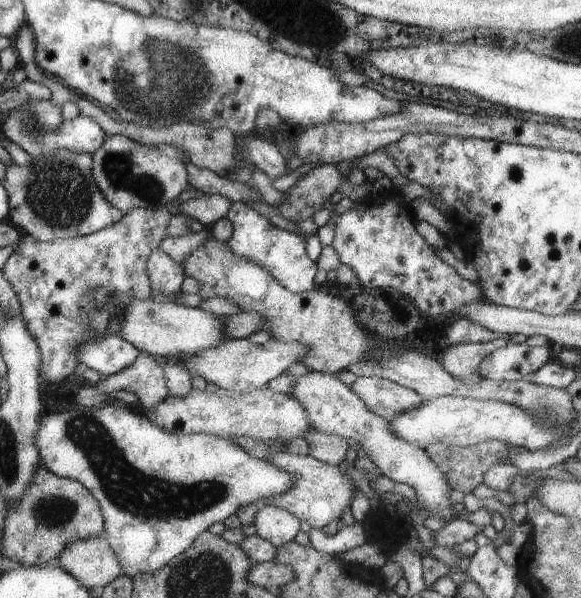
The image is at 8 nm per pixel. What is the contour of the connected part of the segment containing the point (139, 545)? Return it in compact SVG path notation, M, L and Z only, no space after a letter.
M110 400L91 408L83 407L82 405L70 405L68 409L64 411L43 411L40 419L36 421L36 431L34 431L34 437L32 437L32 443L36 447L40 459L40 464L50 473L58 475L62 478L68 478L78 481L88 491L90 495L98 501L100 506L100 513L103 517L104 523L104 535L108 545L112 547L114 555L116 555L116 561L120 563L122 567L122 573L119 575L126 577L126 579L134 579L136 575L150 575L154 571L158 571L160 567L166 565L173 557L177 557L179 553L182 553L190 543L193 543L194 538L203 531L208 529L208 526L216 521L223 521L225 517L230 514L234 514L238 507L248 505L248 503L257 503L260 499L268 497L274 497L280 495L290 489L294 485L294 475L274 467L272 463L268 461L262 461L262 459L256 459L248 455L244 449L240 449L234 441L230 441L230 438L214 437L208 434L186 434L178 435L175 432L164 431L162 427L158 427L156 423L150 423L150 419L146 419L146 415L143 412L134 413L130 411L126 406L122 404L113 404Z

